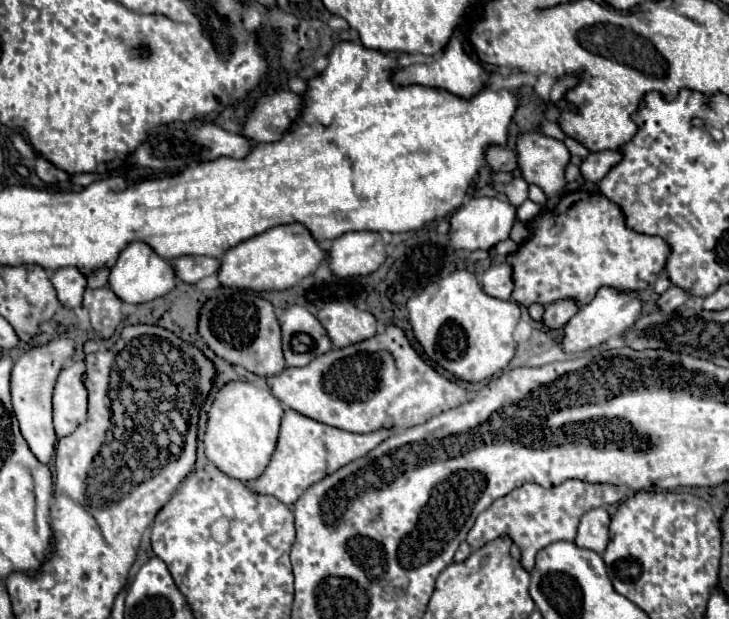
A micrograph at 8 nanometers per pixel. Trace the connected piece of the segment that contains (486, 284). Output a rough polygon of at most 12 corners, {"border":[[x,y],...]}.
{"border":[[492,265],[482,275],[482,289],[490,297],[510,299],[512,269]]}

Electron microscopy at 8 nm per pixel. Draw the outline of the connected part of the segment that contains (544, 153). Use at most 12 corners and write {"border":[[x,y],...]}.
{"border":[[520,133],[518,169],[546,195],[564,195],[562,141]]}

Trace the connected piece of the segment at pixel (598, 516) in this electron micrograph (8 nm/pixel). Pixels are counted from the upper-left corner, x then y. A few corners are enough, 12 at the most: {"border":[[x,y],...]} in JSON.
{"border":[[604,509],[584,513],[574,543],[602,555],[610,517]]}

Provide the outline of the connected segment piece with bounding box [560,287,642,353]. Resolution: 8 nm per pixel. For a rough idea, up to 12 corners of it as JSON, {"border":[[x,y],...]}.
{"border":[[602,287],[564,327],[564,353],[622,335],[642,303]]}

